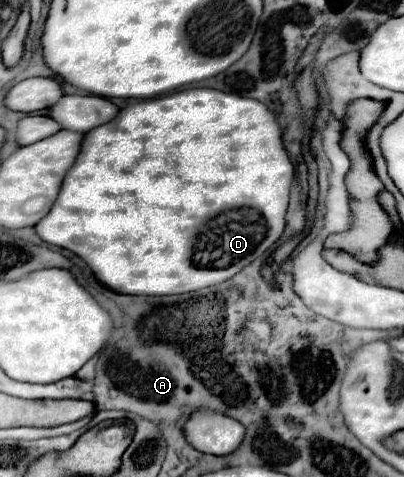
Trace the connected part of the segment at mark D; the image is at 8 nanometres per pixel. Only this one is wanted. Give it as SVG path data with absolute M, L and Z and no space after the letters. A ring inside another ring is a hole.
M191 88L191 90L173 92L169 96L161 96L155 100L129 104L119 112L119 116L115 120L111 120L109 124L103 124L101 128L93 128L93 132L85 134L81 152L79 152L73 168L67 172L67 176L63 180L57 204L53 204L49 216L45 216L45 220L41 220L35 226L35 230L45 242L67 248L73 254L77 254L93 270L93 274L97 276L97 280L101 280L101 284L105 284L107 288L111 288L113 292L119 292L119 294L165 296L185 294L185 292L221 284L221 282L233 278L237 272L241 272L253 260L257 260L259 254L263 254L267 248L271 248L283 234L289 194L291 194L291 186L295 182L295 166L291 164L291 160L287 156L281 136L283 136L283 130L281 130L275 114L263 102L257 102L253 98L245 98L239 94L227 94L227 92L213 90L213 88ZM189 272L213 272L213 276L189 276Z

